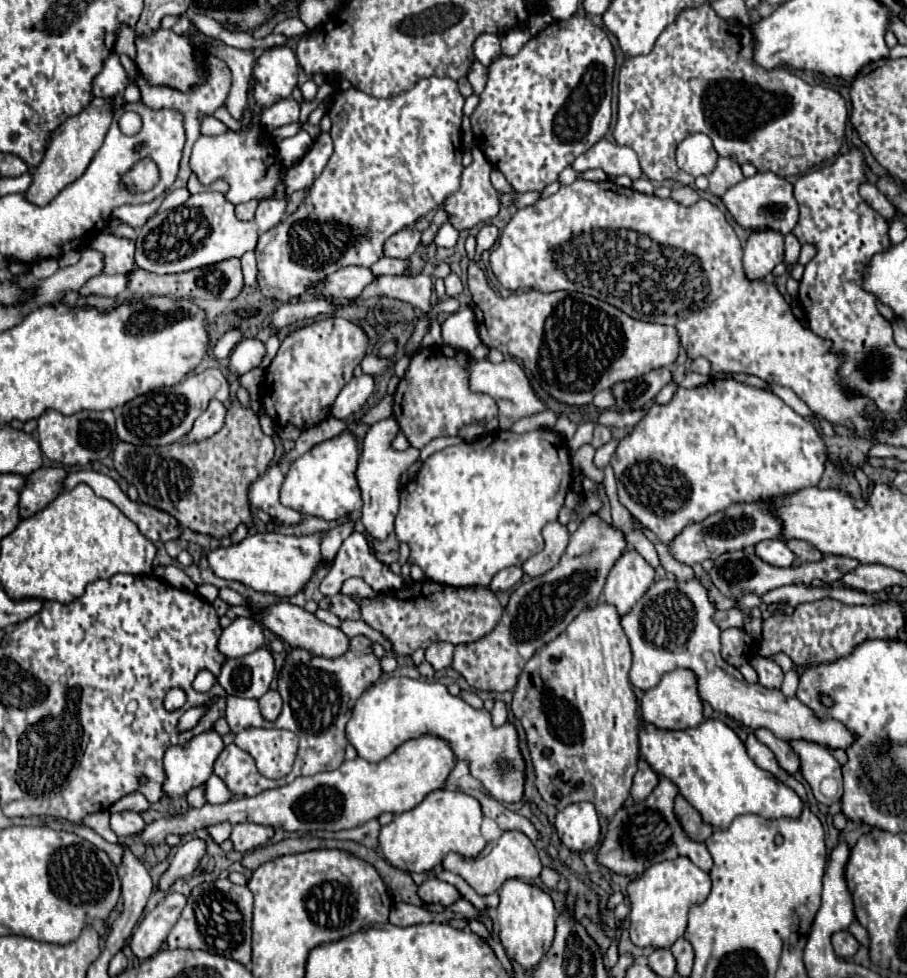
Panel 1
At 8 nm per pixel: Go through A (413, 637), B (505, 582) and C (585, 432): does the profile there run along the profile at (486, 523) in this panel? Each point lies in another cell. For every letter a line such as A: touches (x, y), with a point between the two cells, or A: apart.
A: touches (455, 586)
B: touches (501, 570)
C: touches (568, 449)

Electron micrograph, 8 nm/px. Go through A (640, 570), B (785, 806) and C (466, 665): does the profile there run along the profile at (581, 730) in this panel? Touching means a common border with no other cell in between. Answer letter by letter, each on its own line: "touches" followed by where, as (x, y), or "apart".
A: touches (611, 604)
B: touches (638, 740)
C: touches (554, 638)

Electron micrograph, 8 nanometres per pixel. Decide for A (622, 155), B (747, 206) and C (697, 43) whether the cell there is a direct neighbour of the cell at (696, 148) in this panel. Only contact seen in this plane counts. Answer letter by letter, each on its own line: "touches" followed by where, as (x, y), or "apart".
A: apart
B: apart
C: touches (682, 140)

